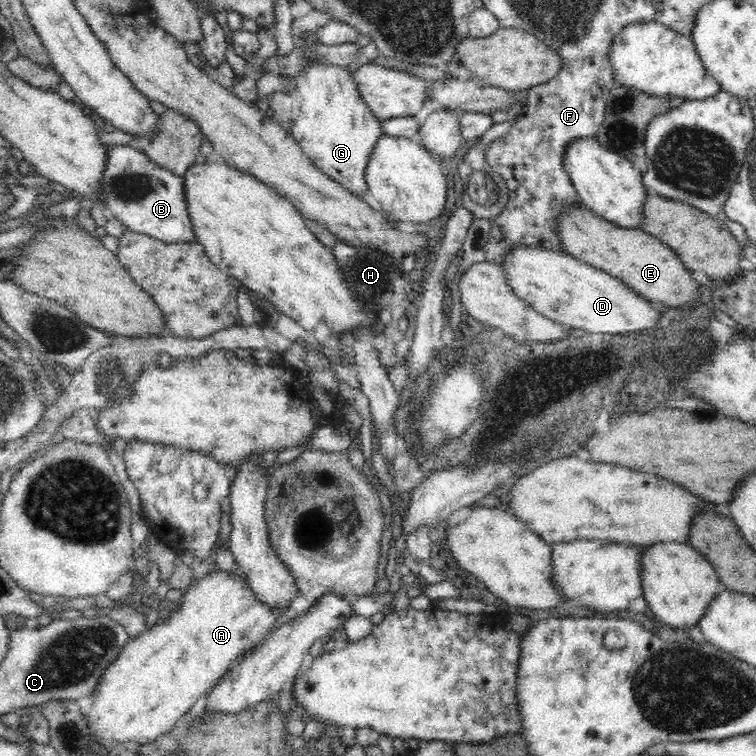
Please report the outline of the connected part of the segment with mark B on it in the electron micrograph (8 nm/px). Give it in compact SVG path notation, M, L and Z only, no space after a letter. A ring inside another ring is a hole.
M117 145L117 146L107 146L107 149L109 150L108 152L108 162L106 162L106 172L104 172L104 182L106 184L103 185L103 188L101 190L101 200L100 203L95 203L95 204L100 204L104 210L106 210L107 215L113 215L116 219L121 221L127 229L130 229L130 231L138 232L138 233L144 233L150 235L152 238L156 238L157 240L162 240L163 242L168 242L168 243L174 243L174 242L191 242L195 241L196 235L194 235L194 227L192 227L192 219L190 219L190 215L188 215L188 203L186 203L186 189L184 189L184 177L176 174L172 174L172 171L165 169L164 167L160 167L160 165L153 163L152 160L150 160L150 157L146 155L146 153L142 153L142 151L138 150L138 148L134 148L134 146L127 146L127 145Z

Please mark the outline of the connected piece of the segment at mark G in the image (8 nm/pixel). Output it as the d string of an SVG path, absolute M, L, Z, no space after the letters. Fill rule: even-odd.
M312 62L300 74L296 74L295 89L289 93L294 99L290 131L314 165L356 196L367 198L366 168L383 130L381 121L372 114L361 97L351 74L347 67L330 66L321 62Z

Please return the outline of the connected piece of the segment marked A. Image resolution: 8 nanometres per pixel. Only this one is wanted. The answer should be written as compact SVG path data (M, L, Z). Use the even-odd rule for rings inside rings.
M219 568L190 582L190 586L182 592L182 598L176 600L177 609L170 610L166 621L159 619L154 626L146 628L144 634L129 638L118 658L106 668L104 676L96 684L98 688L92 692L91 710L84 716L90 717L87 722L95 740L109 750L114 746L144 746L172 732L185 714L200 705L203 697L229 671L235 658L254 643L264 640L270 634L276 619L282 615L279 610L273 610L257 600L238 571L226 573Z

